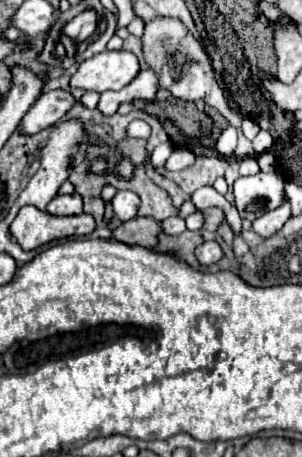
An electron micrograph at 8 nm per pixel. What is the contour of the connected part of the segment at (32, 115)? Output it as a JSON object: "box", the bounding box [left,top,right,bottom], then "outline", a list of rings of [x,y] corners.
{"box":[20,89,74,135],"outline":[[[62,89],[48,91],[48,93],[40,95],[20,121],[22,133],[34,135],[34,133],[54,125],[72,109],[72,105],[74,105],[74,97]]]}

